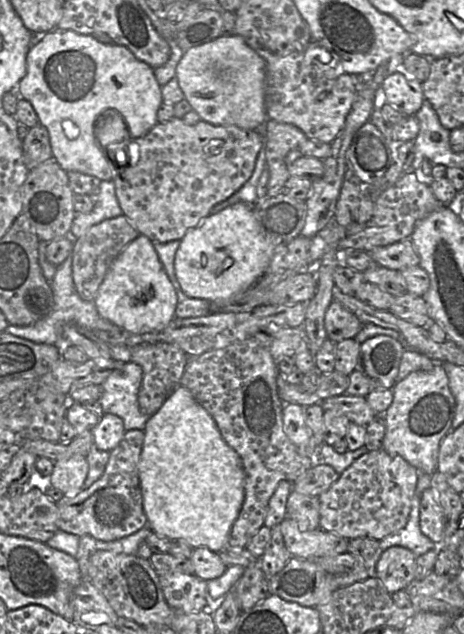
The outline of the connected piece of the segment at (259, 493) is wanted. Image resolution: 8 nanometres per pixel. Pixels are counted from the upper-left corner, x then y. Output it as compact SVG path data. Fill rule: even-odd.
M254 338L235 342L227 347L211 350L199 356L189 357L180 385L188 388L195 400L212 416L226 443L240 456L245 472L244 502L239 516L230 531L228 547L245 549L250 540L264 525L268 504L282 480L294 483L316 462L315 457L301 456L297 447L284 432L282 409L284 403L278 394L279 375L275 359Z

